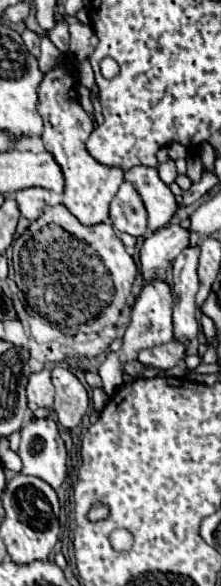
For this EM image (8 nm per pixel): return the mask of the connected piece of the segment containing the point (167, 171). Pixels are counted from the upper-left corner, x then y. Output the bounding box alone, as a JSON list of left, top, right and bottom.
[158,149,178,185]

